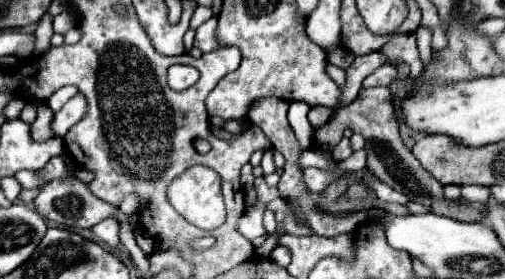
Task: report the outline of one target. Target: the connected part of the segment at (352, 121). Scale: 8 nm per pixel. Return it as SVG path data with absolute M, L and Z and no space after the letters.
M361 88L361 94L353 100L353 104L341 108L327 124L315 130L315 148L319 150L333 150L337 142L343 138L343 132L349 128L365 138L365 152L367 152L367 168L385 184L389 184L395 190L401 190L409 200L423 204L431 212L439 216L447 216L461 222L487 222L485 214L477 210L469 202L457 204L457 200L447 200L443 196L443 186L417 162L417 158L411 154L411 150L405 148L401 136L399 136L399 124L393 114L393 98L389 88Z

